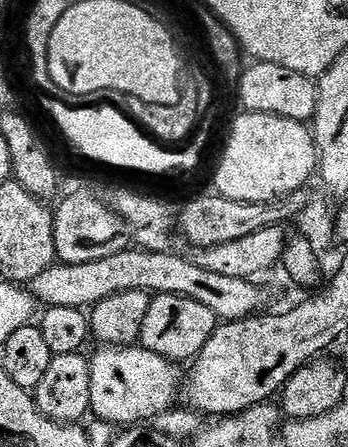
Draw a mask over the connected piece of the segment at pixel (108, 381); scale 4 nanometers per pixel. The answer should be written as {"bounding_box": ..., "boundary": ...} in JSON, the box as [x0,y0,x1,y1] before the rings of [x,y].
{"bounding_box":[89,346,184,425],"boundary":[[[102,346],[95,356],[89,357],[92,398],[90,412],[99,421],[109,425],[142,424],[153,422],[158,415],[173,409],[180,400],[184,388],[184,372],[177,363],[166,360],[160,354],[152,354],[147,348],[131,346],[111,348]]]}

